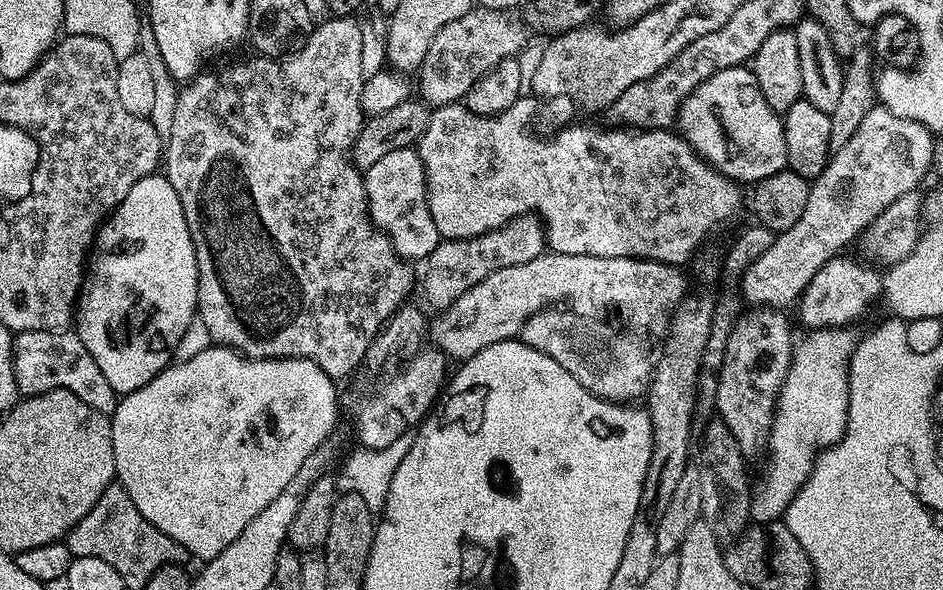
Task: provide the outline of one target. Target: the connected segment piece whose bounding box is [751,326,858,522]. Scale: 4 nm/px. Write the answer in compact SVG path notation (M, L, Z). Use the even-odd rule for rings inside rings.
M851 327L843 328L818 328L807 333L808 337L804 341L795 345L792 354L792 365L788 367L788 373L784 379L784 385L780 391L780 399L776 401L776 414L772 418L772 434L768 437L768 447L766 449L766 457L768 461L764 464L764 477L760 480L760 485L756 484L754 495L751 497L751 519L756 522L767 522L769 520L780 520L784 513L788 511L790 502L798 494L798 490L808 480L808 476L812 472L812 466L816 462L818 453L830 447L831 444L837 444L842 438L842 434L846 430L846 422L848 421L848 364L852 360L852 351L855 350L858 343L858 336L852 333Z

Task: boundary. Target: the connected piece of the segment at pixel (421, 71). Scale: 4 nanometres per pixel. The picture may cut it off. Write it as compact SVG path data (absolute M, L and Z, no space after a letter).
M473 6L462 18L442 26L434 34L434 42L430 42L430 50L418 69L419 99L428 106L463 101L464 95L491 68L516 58L529 39L530 29L519 15L502 8Z

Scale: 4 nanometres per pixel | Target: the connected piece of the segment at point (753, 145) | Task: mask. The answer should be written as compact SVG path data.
M748 66L718 70L718 74L706 78L702 86L695 88L680 107L678 132L702 159L729 180L755 182L763 176L778 174L788 168L786 134L781 113L775 112L766 98L762 98L762 90L758 90L758 82Z

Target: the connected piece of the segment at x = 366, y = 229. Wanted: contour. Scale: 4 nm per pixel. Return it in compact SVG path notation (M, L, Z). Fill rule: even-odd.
M337 16L328 18L325 24L317 23L308 35L307 42L287 58L256 54L253 55L253 60L244 60L241 64L224 69L218 75L203 73L193 76L190 82L179 89L172 131L166 137L166 151L162 156L163 163L168 163L166 175L170 186L174 186L186 216L192 216L196 224L216 282L230 308L237 311L244 336L248 340L260 342L252 359L274 360L281 356L303 356L316 361L320 369L336 382L363 365L364 355L373 338L391 316L405 307L404 299L412 292L413 265L396 253L391 238L372 223L364 178L351 158L352 147L366 121L365 112L360 108L360 95L366 79L362 66L366 32L354 21L355 19L346 16Z

